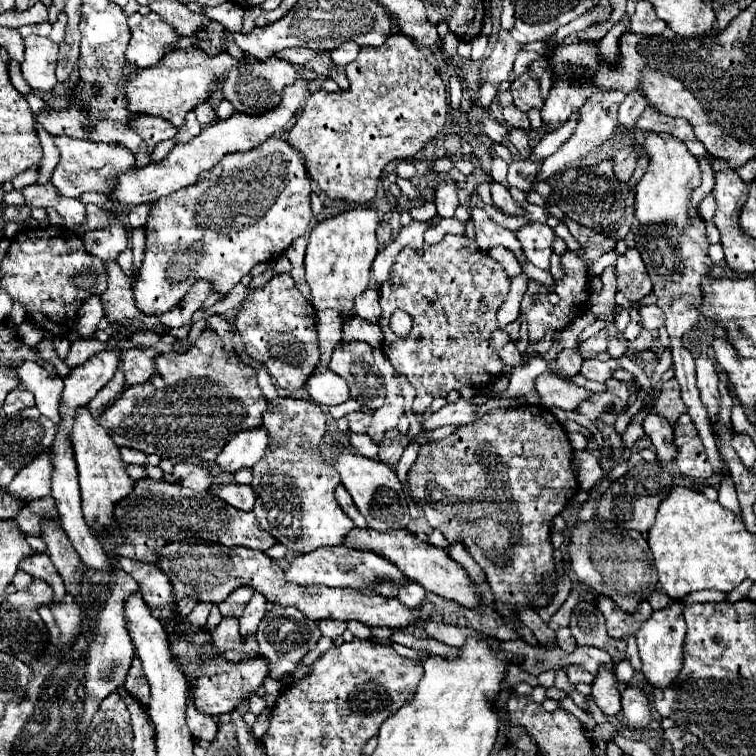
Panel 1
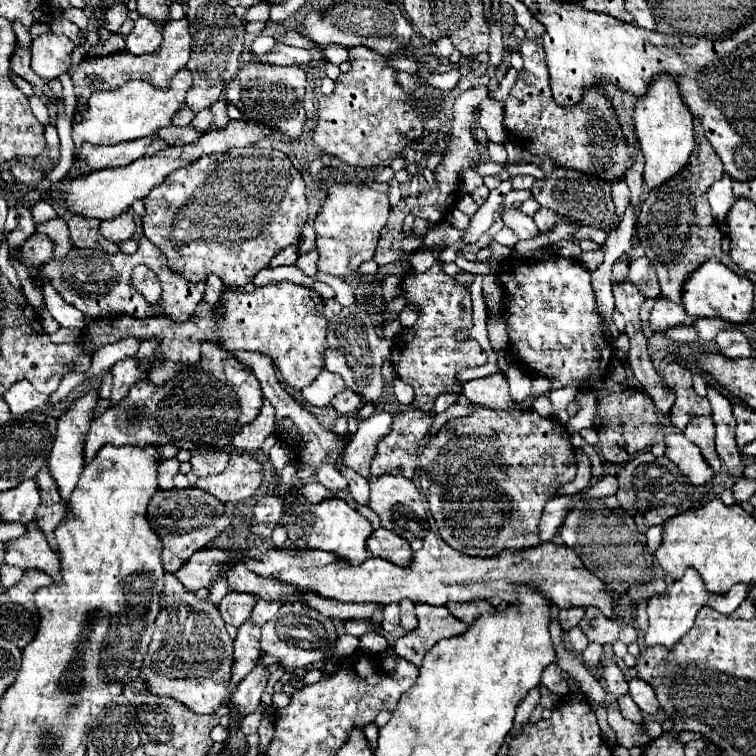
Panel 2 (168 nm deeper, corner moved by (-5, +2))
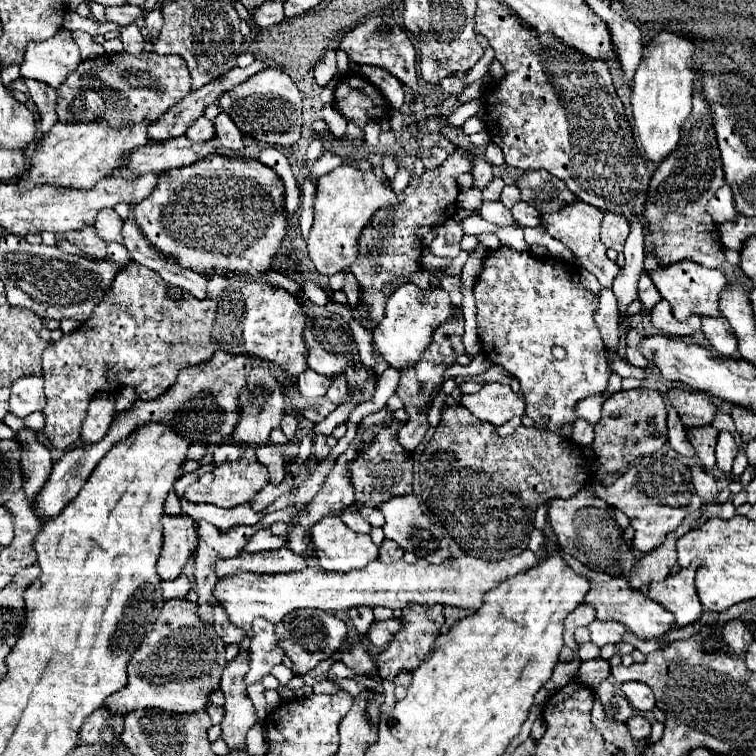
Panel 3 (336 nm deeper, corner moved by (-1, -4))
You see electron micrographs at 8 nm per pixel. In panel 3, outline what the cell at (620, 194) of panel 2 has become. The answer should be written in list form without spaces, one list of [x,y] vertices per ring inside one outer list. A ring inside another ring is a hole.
[[[604,213],[604,223],[602,223],[600,237],[602,237],[602,241],[606,243],[608,249],[622,251],[628,233],[630,233],[630,225],[626,223],[626,219],[622,219],[622,215]]]

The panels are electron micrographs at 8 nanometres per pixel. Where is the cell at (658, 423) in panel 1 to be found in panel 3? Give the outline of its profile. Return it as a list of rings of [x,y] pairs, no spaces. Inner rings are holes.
[[[694,467],[692,469],[692,483],[694,483],[698,495],[706,503],[716,503],[716,505],[720,503],[718,501],[718,487],[716,487],[716,481],[714,481],[714,477],[710,473],[702,471],[700,467]]]

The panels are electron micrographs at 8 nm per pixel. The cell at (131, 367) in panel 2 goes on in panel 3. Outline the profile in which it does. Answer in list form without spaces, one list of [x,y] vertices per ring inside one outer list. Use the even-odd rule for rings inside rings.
[[[96,395],[90,401],[88,407],[88,415],[82,423],[82,431],[80,431],[80,439],[82,443],[98,443],[114,417],[114,397],[112,395]]]

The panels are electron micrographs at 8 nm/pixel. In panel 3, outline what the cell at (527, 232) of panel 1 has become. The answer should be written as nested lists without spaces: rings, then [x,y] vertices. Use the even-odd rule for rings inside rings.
[[[482,201],[480,215],[482,215],[482,219],[486,219],[490,223],[496,223],[498,227],[508,227],[508,225],[514,223],[510,209],[502,207],[500,201]]]

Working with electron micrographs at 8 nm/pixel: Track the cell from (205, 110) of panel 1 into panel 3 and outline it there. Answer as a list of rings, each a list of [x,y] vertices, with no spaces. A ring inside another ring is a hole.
[[[220,113],[216,119],[216,137],[222,143],[222,147],[230,149],[230,151],[242,151],[244,149],[244,141],[242,141],[242,133],[240,129],[230,121],[230,117],[226,113]]]

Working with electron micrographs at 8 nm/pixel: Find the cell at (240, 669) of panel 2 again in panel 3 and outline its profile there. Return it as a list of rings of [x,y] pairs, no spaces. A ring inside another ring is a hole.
[[[238,653],[238,657],[224,667],[222,673],[222,691],[226,697],[224,721],[222,721],[222,739],[230,751],[246,749],[246,733],[258,721],[256,711],[246,695],[244,675],[248,673],[248,653]]]

